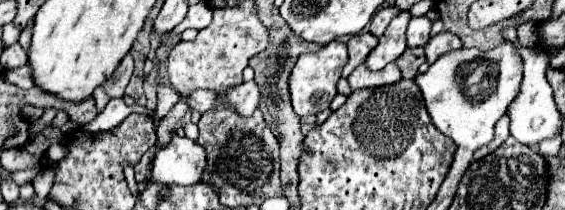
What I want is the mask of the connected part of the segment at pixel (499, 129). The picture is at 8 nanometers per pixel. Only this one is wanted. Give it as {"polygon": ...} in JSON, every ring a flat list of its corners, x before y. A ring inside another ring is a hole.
{"polygon":[[502,116,502,118,496,122,496,136,494,136,494,140,492,140,490,144,481,147,480,150,476,150,474,160,480,160,480,158,484,158,486,154,494,152,508,136,510,136,510,132,508,132,508,116]]}

